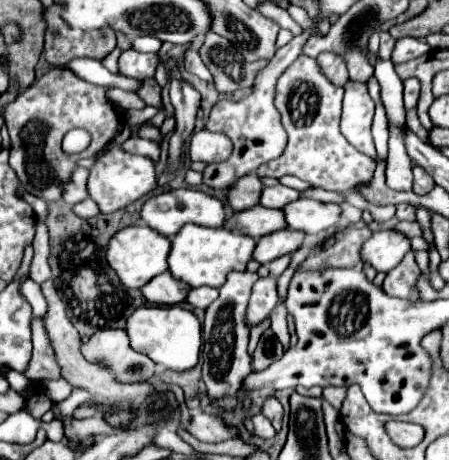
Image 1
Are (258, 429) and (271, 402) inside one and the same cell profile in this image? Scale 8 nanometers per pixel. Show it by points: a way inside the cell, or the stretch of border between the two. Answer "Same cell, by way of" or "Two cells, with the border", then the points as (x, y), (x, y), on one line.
Two cells, with the border (261, 413), (264, 414), (267, 417), (267, 419), (271, 421), (271, 424), (273, 425), (277, 433)

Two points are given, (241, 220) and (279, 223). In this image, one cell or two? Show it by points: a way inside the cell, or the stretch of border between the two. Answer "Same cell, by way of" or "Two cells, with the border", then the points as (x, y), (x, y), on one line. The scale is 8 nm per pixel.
Same cell, by way of (260, 216)

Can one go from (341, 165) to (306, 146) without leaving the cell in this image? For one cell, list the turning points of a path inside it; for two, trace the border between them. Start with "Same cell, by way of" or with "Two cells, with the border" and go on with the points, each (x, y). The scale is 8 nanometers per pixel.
Same cell, by way of (330, 164)

